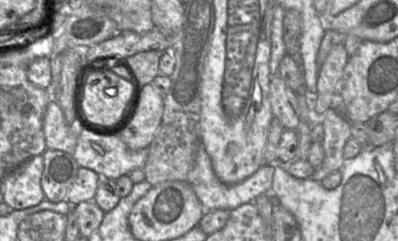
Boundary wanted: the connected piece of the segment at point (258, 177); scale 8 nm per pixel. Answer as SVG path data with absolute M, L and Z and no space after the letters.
M200 141L199 149L195 157L195 165L188 174L187 182L201 202L204 208L204 213L217 209L231 211L243 204L254 202L255 199L261 195L270 194L274 173L275 167L262 165L257 172L244 181L233 185L226 185L215 175L210 157Z

